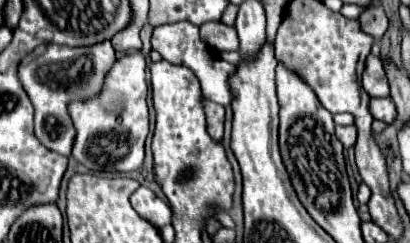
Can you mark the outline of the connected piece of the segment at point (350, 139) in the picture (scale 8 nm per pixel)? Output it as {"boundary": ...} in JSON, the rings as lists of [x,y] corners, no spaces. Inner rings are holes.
{"boundary":[[[348,125],[348,127],[336,127],[336,137],[342,141],[344,149],[350,149],[356,143],[356,127]]]}

